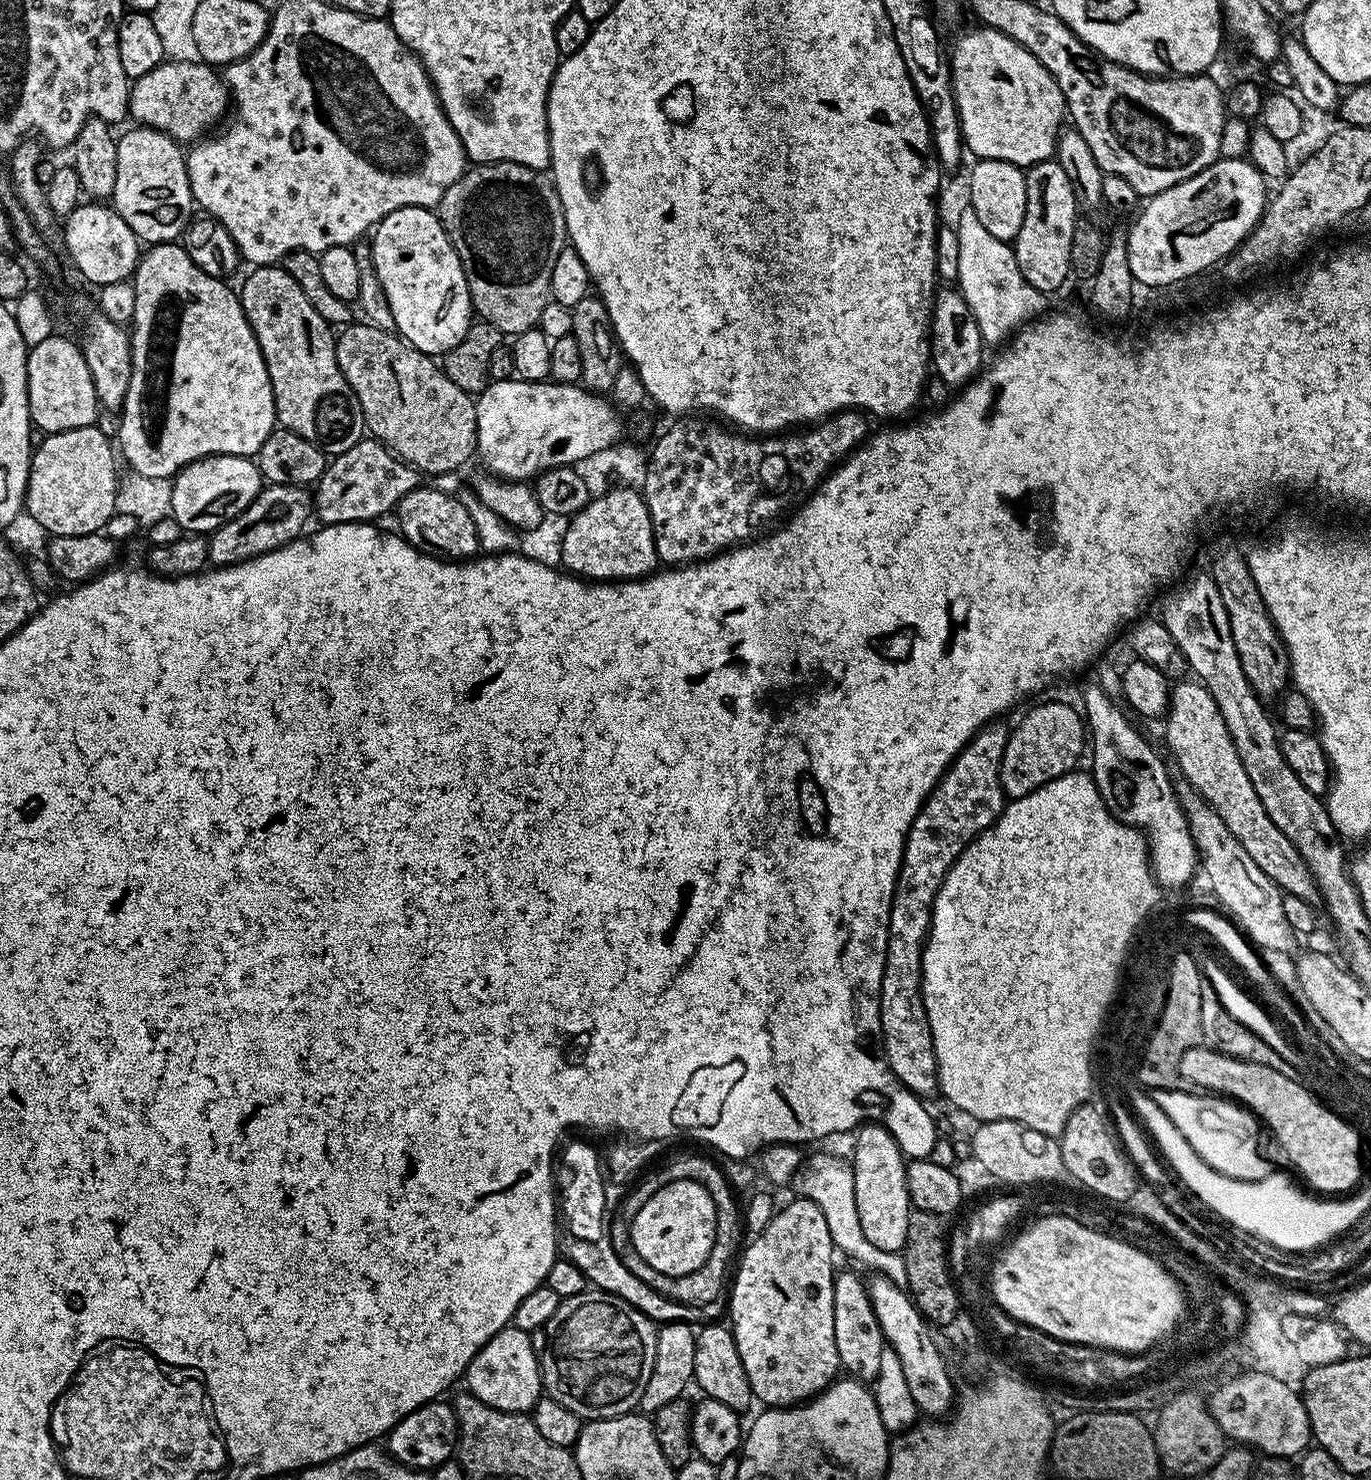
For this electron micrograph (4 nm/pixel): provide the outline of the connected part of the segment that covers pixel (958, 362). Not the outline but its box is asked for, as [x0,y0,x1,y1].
[930,287,986,389]

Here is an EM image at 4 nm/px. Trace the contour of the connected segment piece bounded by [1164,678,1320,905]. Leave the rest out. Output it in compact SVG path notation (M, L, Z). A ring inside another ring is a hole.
M1192 678L1177 683L1170 692L1167 720L1164 740L1176 755L1173 756L1174 763L1180 767L1190 786L1217 812L1230 833L1242 842L1243 849L1282 893L1315 905L1320 900L1320 891L1314 874L1310 874L1310 866L1306 866L1302 854L1294 850L1294 842L1290 842L1290 838L1270 822L1270 814L1266 814L1266 806L1262 806L1262 798L1258 798L1254 782L1250 782L1250 774L1246 774L1246 766L1242 766L1234 738L1230 738L1222 710L1218 710L1218 702L1214 702L1210 690Z

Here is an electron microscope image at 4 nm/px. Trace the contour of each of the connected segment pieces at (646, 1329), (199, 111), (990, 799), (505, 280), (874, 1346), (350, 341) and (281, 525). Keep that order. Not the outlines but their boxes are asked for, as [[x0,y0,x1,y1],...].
[[540,1290,657,1422],[128,62,230,146],[880,722,1009,1098],[438,162,569,338],[834,1271,886,1382],[336,322,477,478],[207,484,314,568]]

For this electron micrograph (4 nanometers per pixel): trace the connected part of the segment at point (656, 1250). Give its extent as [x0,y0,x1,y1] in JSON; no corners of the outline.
[632,1180,716,1276]

